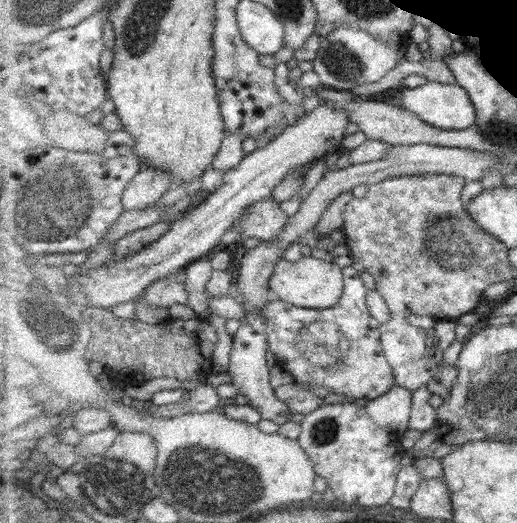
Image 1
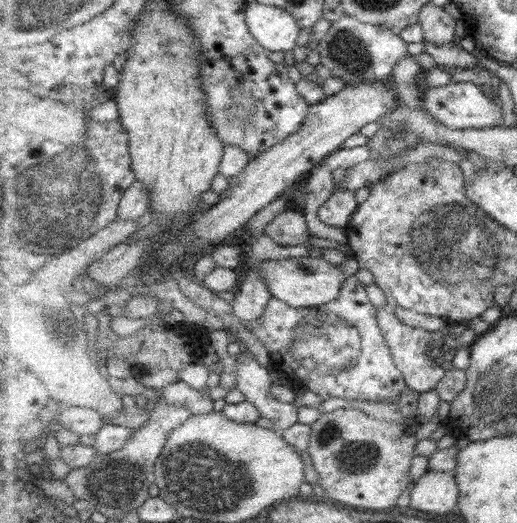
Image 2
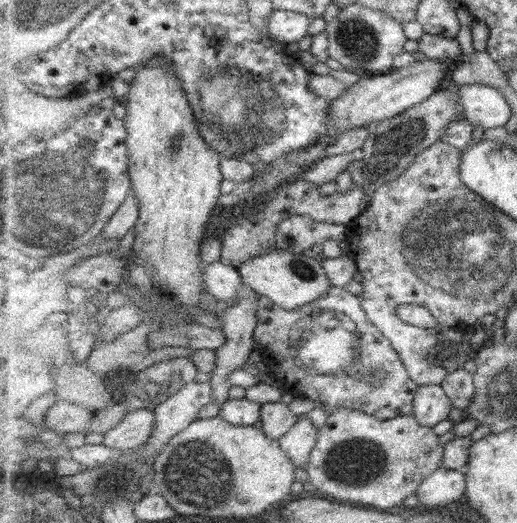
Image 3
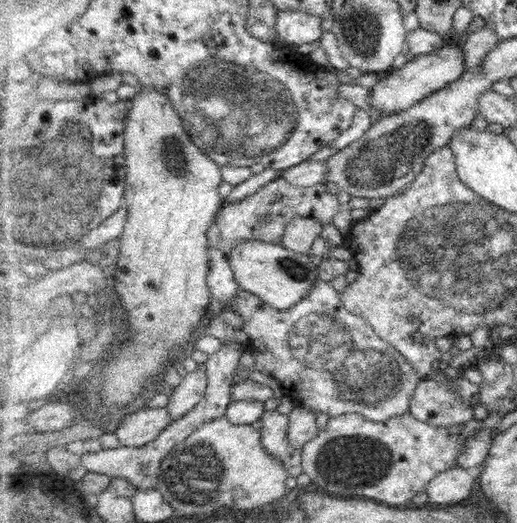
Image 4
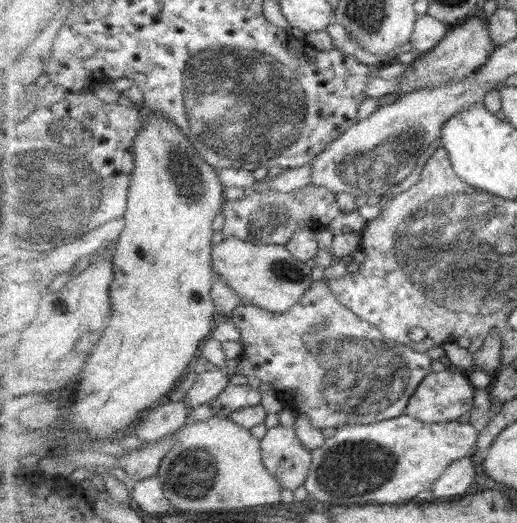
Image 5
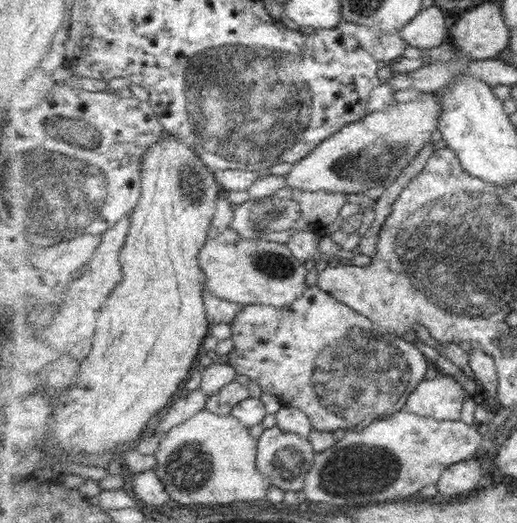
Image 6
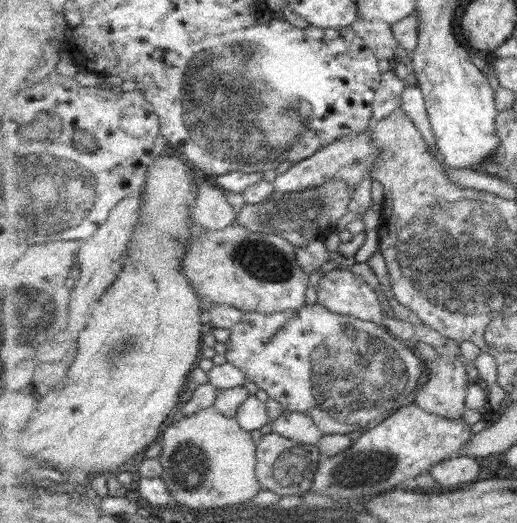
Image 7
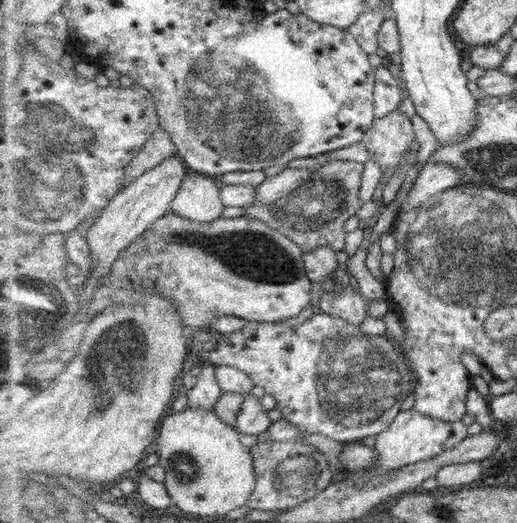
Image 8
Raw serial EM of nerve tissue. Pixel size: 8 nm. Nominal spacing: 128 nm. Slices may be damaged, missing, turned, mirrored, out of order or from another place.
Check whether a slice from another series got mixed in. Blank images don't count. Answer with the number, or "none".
none

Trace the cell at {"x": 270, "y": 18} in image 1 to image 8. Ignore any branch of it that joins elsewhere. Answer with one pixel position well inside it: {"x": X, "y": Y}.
{"x": 341, "y": 7}

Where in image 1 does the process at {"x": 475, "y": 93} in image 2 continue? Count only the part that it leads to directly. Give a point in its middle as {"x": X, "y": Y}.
{"x": 449, "y": 107}

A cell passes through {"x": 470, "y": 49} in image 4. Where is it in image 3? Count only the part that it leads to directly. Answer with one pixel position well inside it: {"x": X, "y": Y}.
{"x": 482, "y": 69}

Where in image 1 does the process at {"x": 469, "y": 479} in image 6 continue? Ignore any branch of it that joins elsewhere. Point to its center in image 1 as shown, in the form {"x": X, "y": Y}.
{"x": 431, "y": 501}

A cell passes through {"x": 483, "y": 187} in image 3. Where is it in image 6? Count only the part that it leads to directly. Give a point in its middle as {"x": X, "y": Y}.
{"x": 490, "y": 145}

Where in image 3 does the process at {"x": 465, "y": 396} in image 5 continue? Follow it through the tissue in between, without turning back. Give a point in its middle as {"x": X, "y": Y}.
{"x": 427, "y": 240}

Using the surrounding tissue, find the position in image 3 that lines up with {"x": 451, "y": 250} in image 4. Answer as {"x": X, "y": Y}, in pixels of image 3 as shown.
{"x": 449, "y": 244}

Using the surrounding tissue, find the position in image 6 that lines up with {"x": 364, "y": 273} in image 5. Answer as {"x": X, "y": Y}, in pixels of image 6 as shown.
{"x": 364, "y": 268}

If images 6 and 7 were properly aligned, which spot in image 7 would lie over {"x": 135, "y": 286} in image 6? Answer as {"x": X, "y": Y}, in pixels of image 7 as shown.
{"x": 131, "y": 286}

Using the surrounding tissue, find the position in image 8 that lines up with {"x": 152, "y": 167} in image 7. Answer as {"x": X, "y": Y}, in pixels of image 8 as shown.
{"x": 150, "y": 163}

